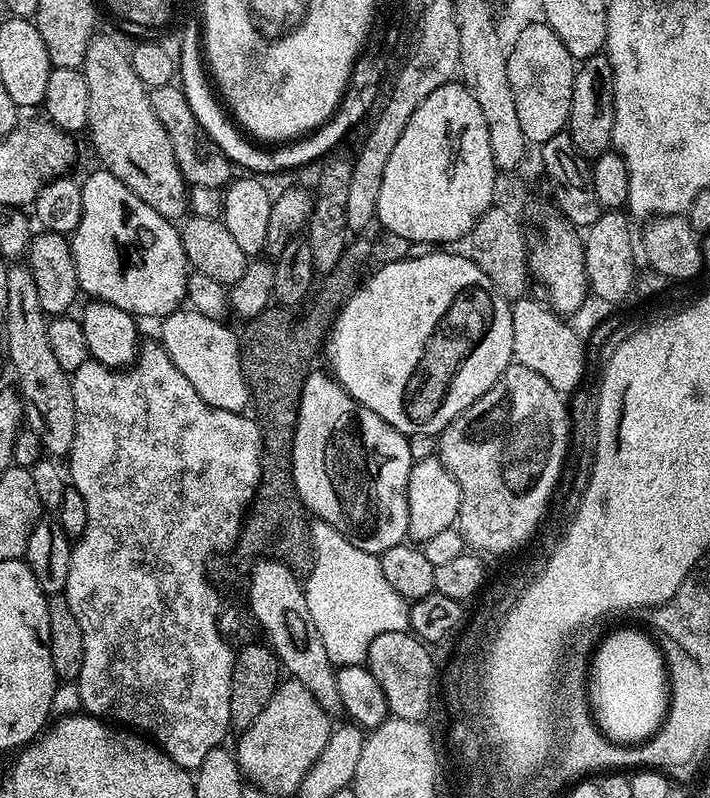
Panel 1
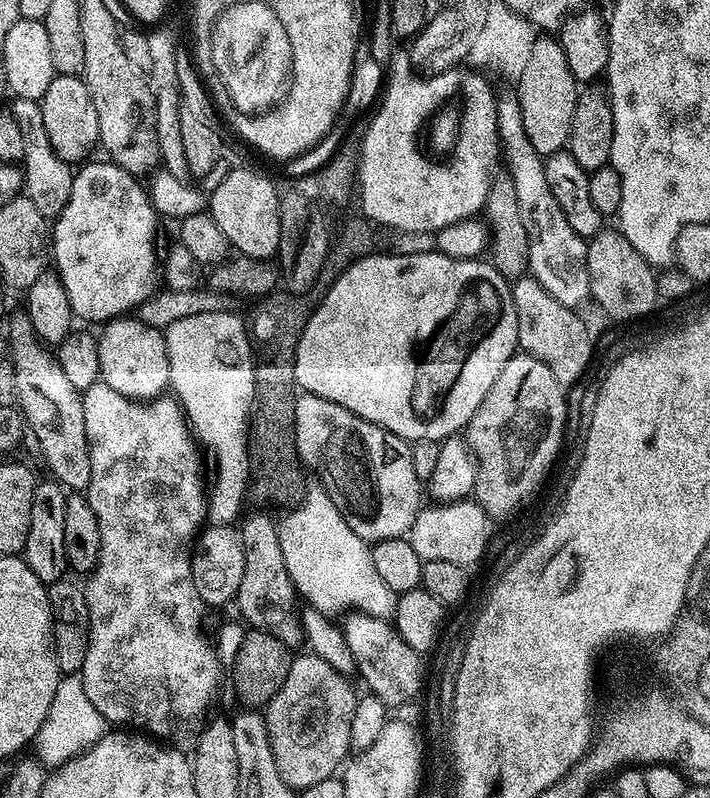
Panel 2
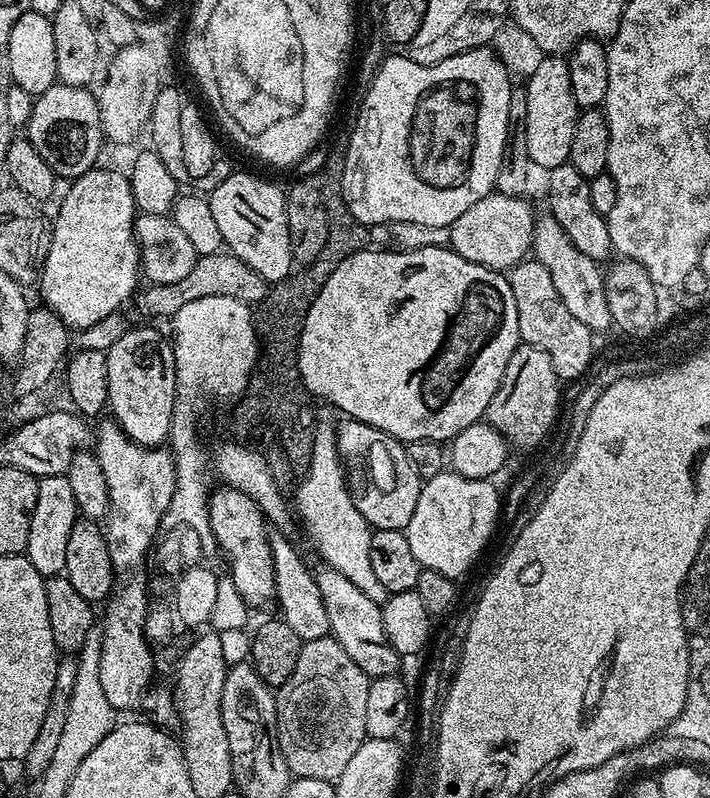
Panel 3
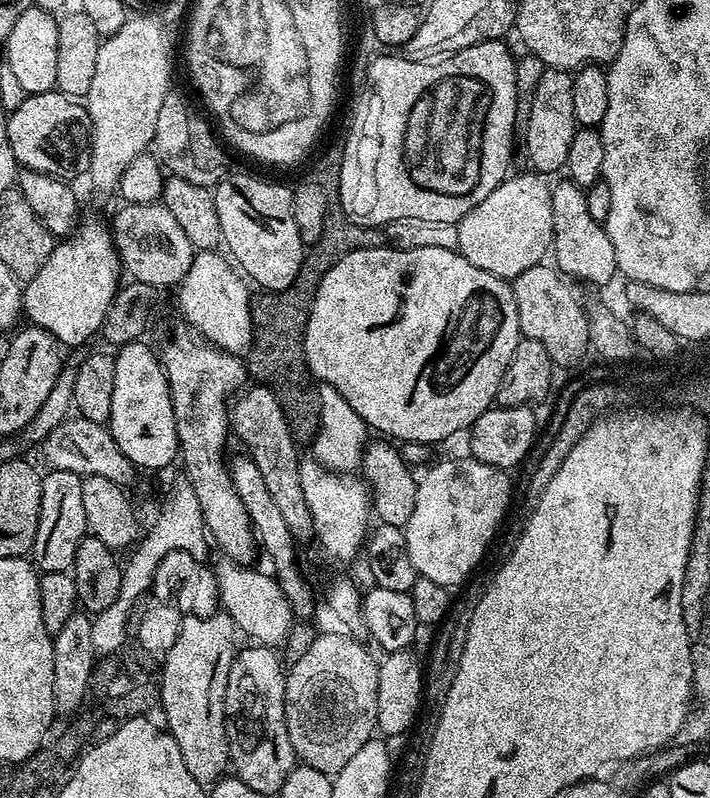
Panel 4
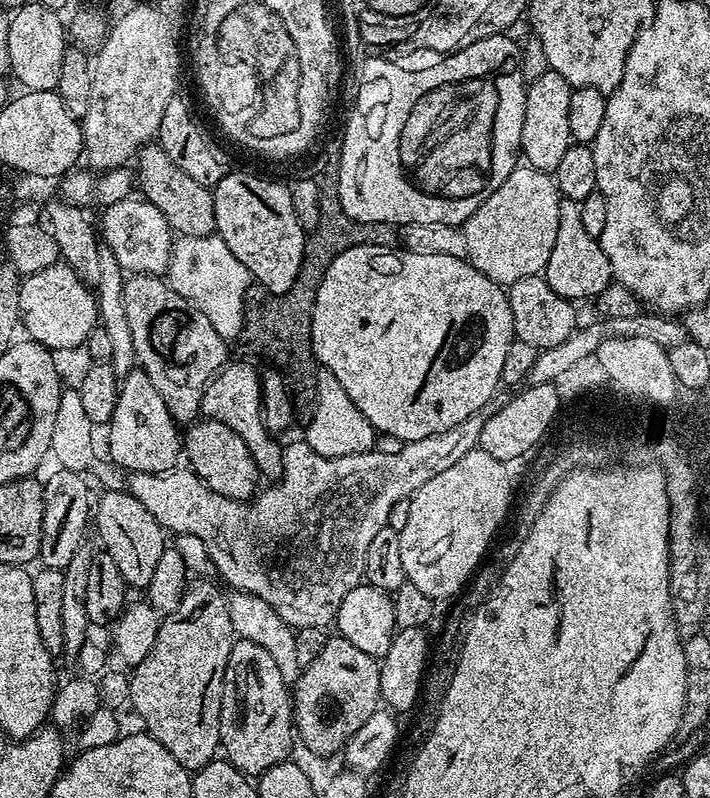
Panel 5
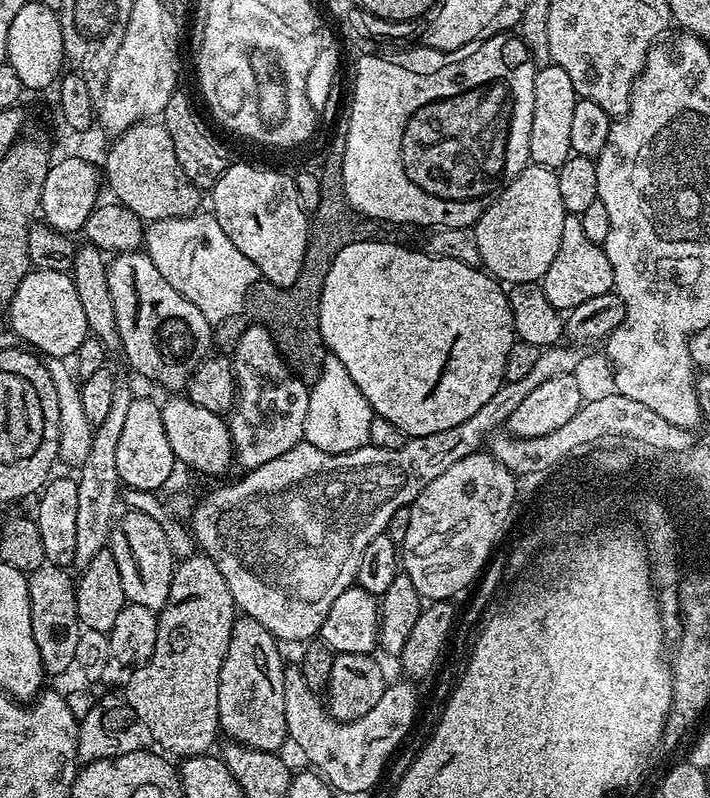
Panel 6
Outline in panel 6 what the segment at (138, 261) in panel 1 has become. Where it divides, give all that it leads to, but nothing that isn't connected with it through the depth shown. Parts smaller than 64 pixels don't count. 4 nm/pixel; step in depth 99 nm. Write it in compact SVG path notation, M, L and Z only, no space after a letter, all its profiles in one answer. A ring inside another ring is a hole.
M40 268L28 272L8 305L6 315L17 337L29 349L45 357L71 357L90 334L78 290L74 290L74 282L68 272L48 272Z

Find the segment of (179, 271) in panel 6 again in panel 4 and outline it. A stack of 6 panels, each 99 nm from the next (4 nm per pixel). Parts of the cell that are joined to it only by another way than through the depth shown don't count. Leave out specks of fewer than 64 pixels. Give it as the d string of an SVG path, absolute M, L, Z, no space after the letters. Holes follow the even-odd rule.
M213 250L197 251L193 255L190 270L178 288L179 315L215 348L221 348L224 352L244 354L252 347L252 305L250 295L248 296L249 285L245 277L223 255L220 257L220 254L219 251Z

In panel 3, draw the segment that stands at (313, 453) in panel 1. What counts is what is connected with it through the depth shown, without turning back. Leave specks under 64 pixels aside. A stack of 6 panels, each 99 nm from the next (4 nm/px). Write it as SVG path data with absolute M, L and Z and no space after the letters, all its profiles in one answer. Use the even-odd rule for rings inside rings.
M351 418L343 422L345 424L336 432L336 452L344 463L346 487L354 506L358 506L358 514L362 514L373 529L407 529L410 514L414 514L414 506L418 506L422 483L410 462L407 447L368 424Z

